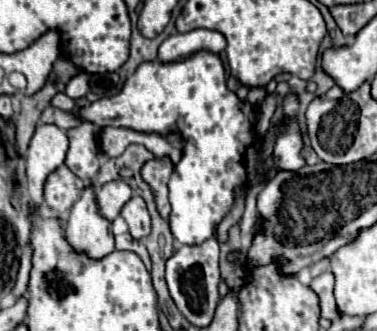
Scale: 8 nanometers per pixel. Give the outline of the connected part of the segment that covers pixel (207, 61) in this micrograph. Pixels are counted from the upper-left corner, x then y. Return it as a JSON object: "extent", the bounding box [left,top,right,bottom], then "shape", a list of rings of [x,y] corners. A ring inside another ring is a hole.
{"extent":[79,51,263,245],"shape":[[[197,51],[185,57],[183,61],[147,61],[137,67],[137,71],[125,81],[123,89],[113,97],[103,97],[89,107],[79,111],[81,119],[95,123],[97,127],[127,127],[139,133],[179,133],[183,137],[183,155],[181,161],[173,167],[169,177],[169,201],[171,215],[169,227],[173,237],[181,245],[201,245],[209,237],[215,237],[215,231],[221,219],[235,205],[237,193],[247,193],[261,179],[261,157],[263,141],[253,131],[255,129],[255,107],[249,101],[241,101],[233,91],[227,89],[225,67],[219,55],[209,51]]]}

